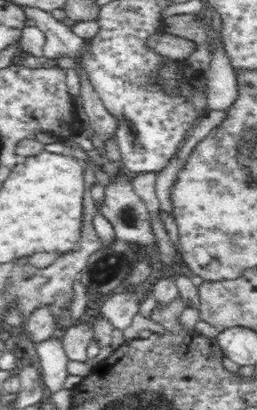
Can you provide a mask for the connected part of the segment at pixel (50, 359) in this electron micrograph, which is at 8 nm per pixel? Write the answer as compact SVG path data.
M55 334L49 340L34 343L34 348L39 356L42 382L52 393L63 390L63 382L69 376L67 363L70 360L64 351L61 335Z

